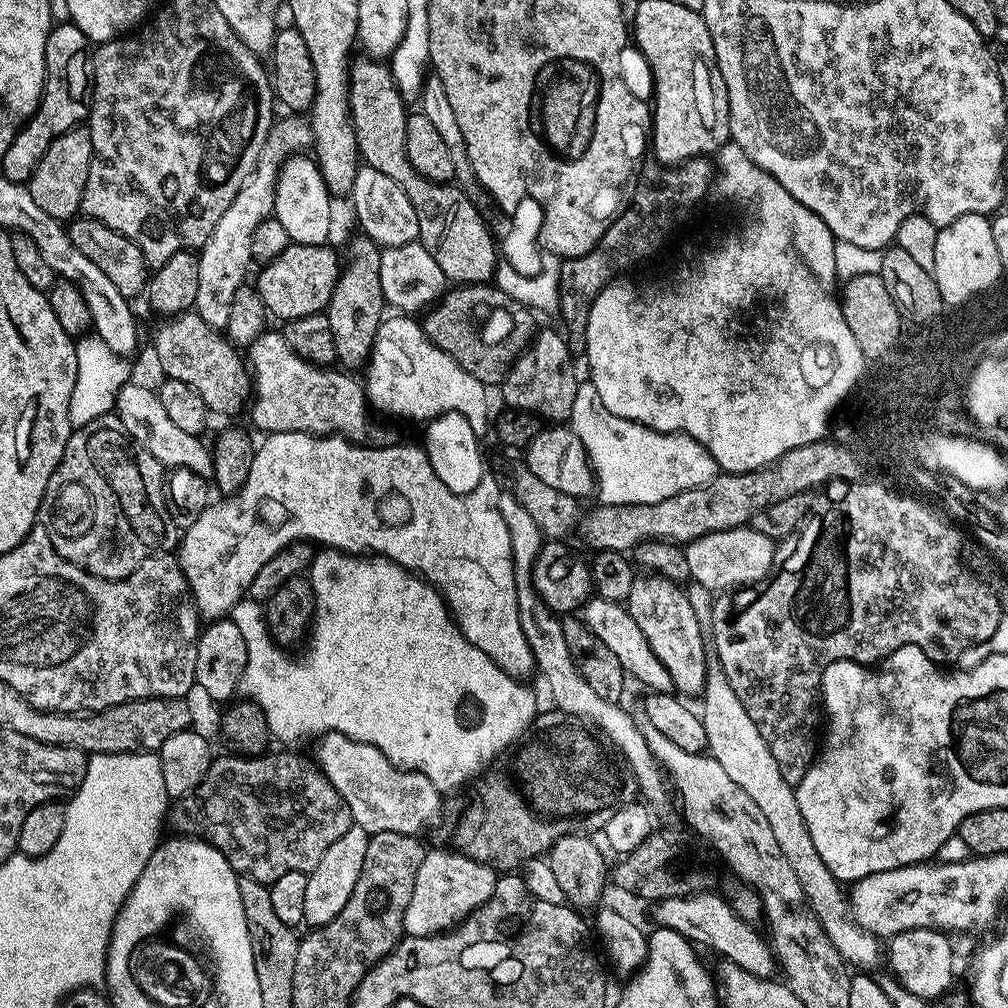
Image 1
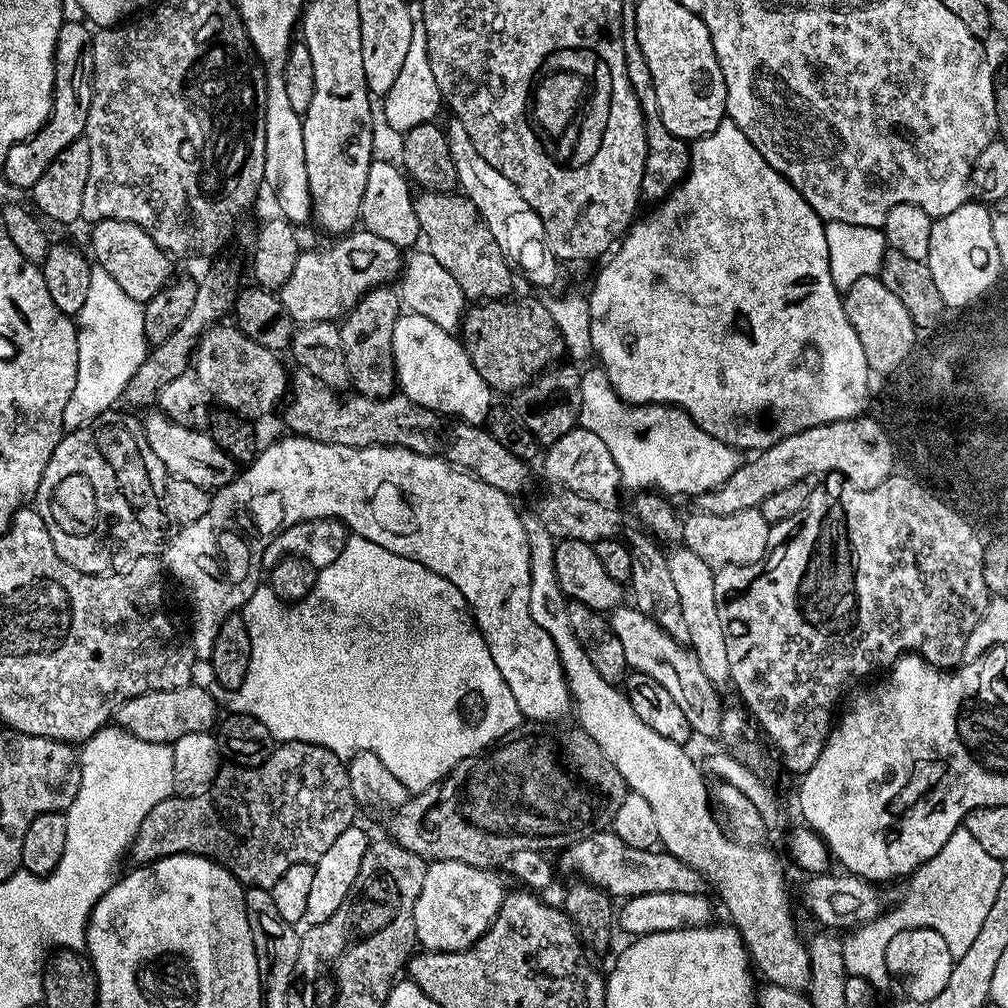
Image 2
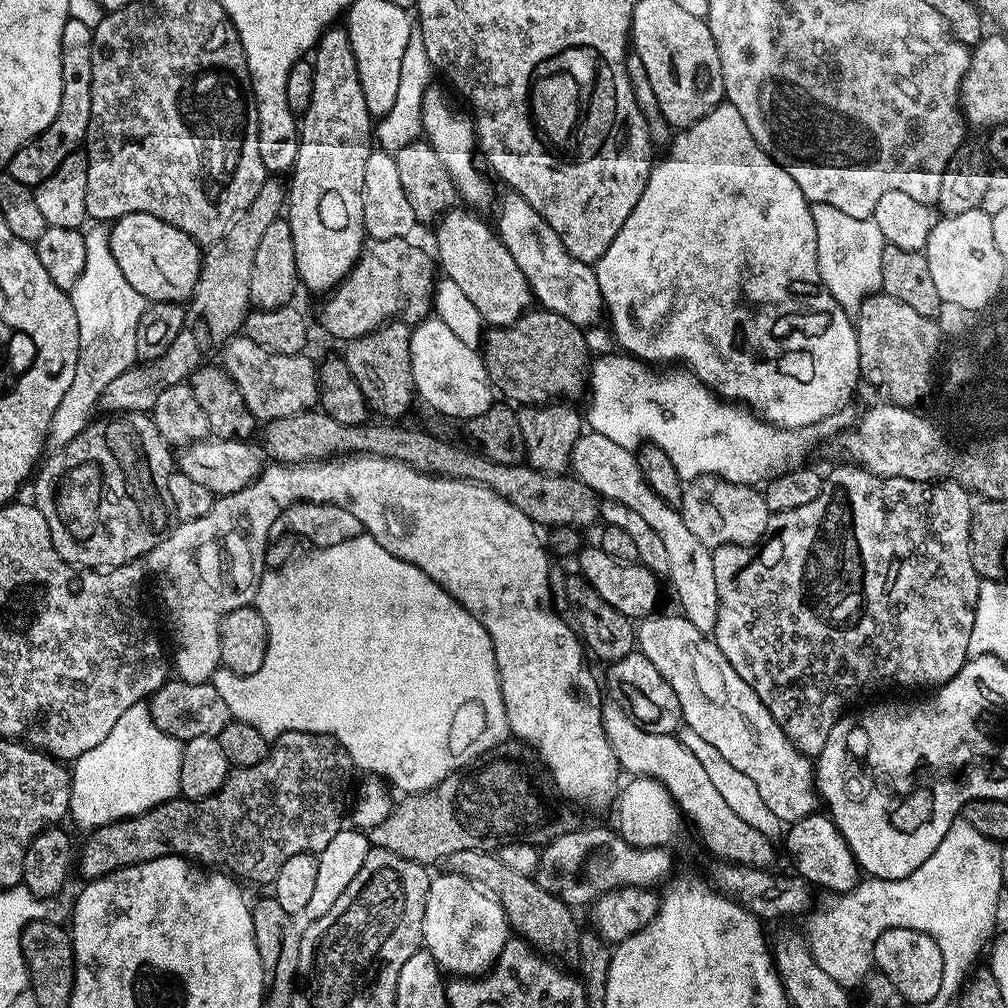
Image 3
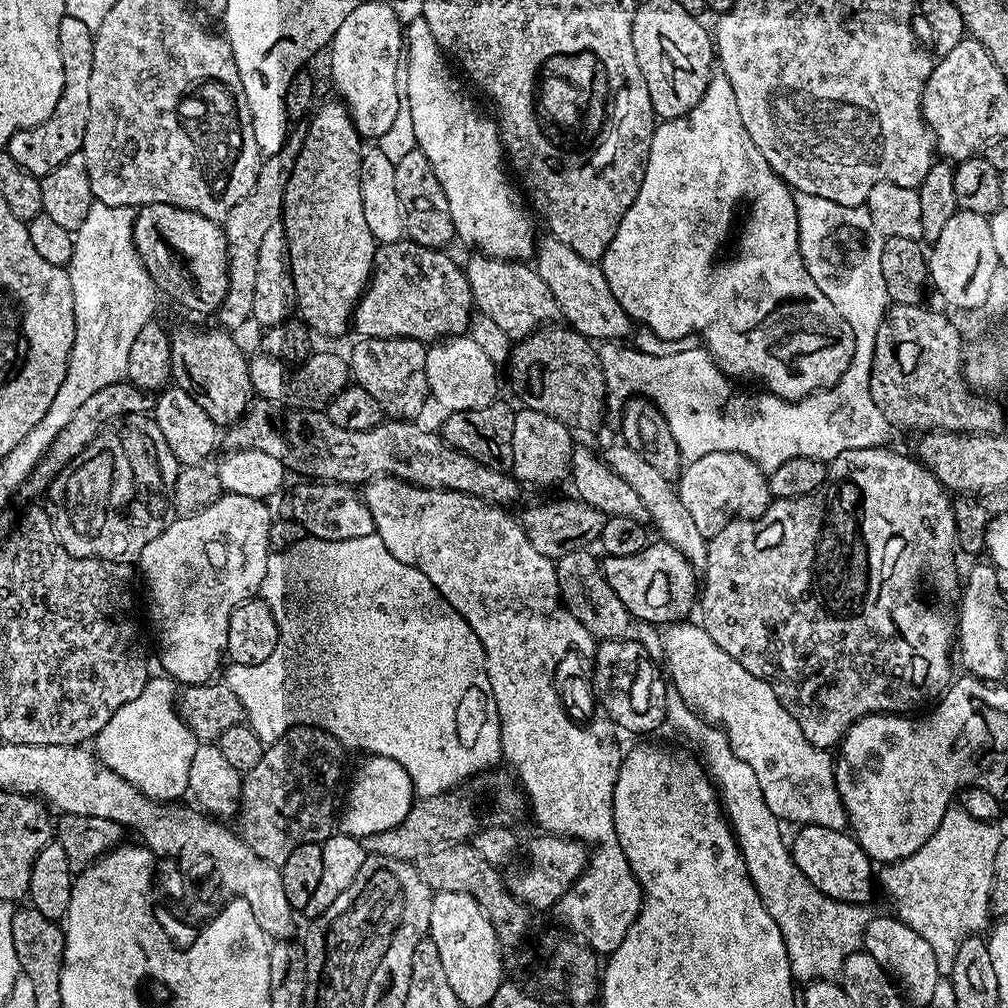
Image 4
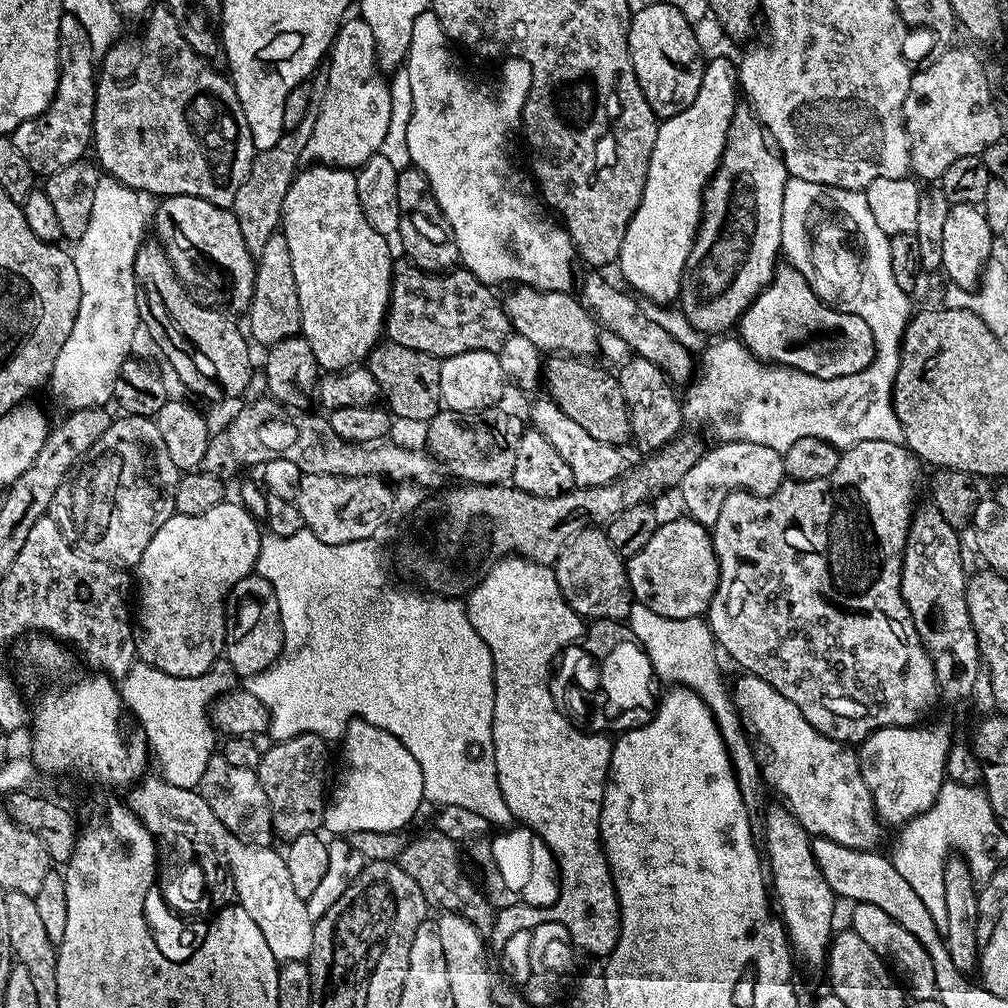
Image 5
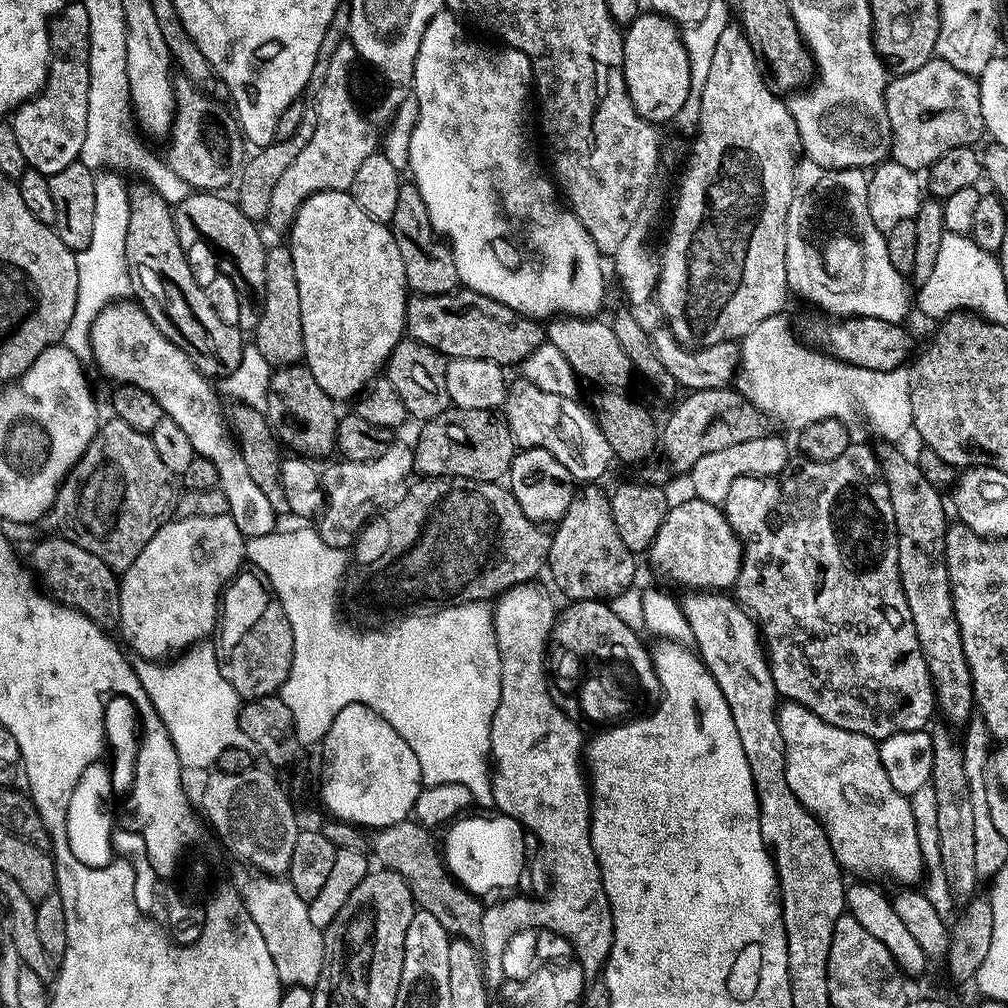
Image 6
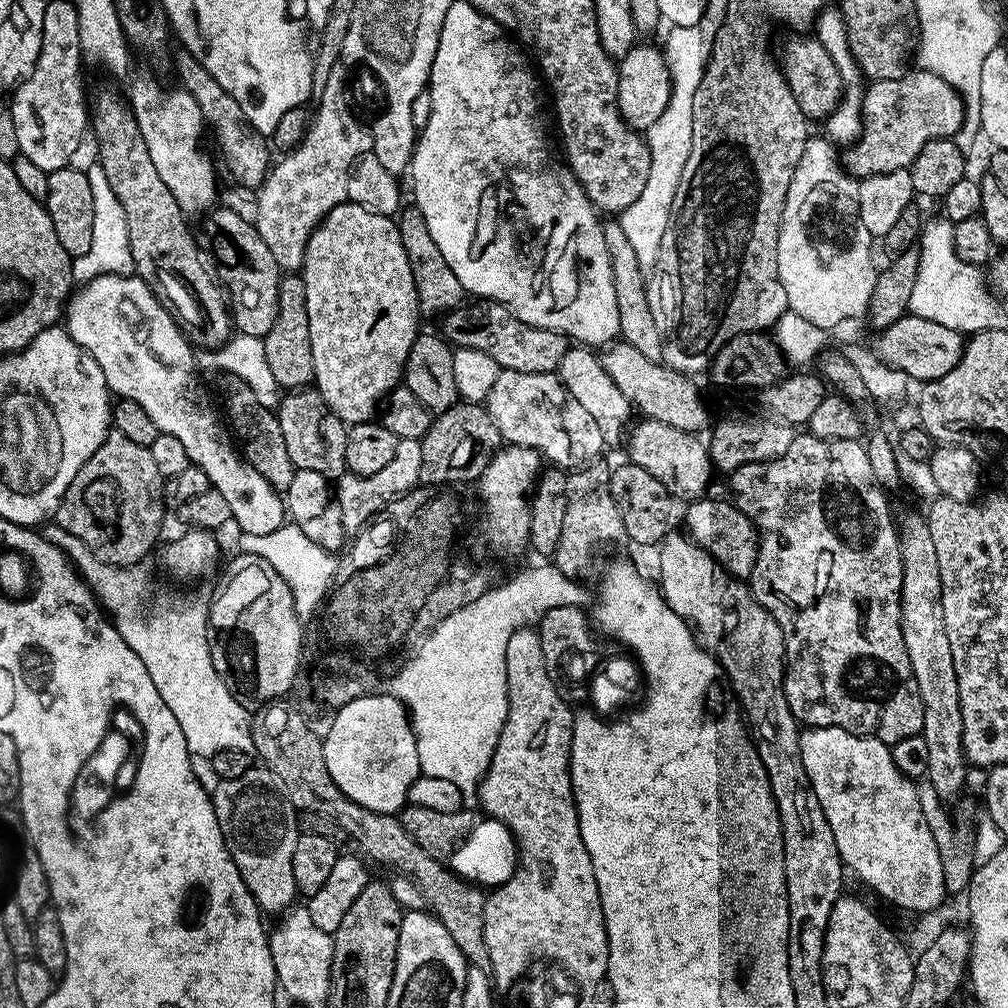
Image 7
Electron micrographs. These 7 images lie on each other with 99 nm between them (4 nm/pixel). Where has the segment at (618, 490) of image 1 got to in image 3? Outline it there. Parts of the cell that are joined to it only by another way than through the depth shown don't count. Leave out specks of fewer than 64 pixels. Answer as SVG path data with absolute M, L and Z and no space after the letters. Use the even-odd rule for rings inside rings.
M627 354L595 357L590 364L587 387L590 396L592 392L588 416L586 412L586 424L591 431L606 434L610 442L618 442L618 446L629 450L639 449L645 442L657 444L670 458L674 470L684 482L697 480L699 476L718 476L735 484L756 486L767 481L777 470L789 469L803 461L800 459L824 440L820 428L812 425L799 430L777 428L739 403L721 400L693 372L657 370Z

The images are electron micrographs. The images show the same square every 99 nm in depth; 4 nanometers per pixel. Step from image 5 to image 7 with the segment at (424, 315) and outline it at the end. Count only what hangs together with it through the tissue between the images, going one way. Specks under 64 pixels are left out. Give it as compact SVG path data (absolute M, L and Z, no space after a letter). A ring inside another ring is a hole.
M481 299L472 303L476 304L469 303L443 313L442 335L449 344L456 348L482 350L482 354L490 354L490 358L494 358L494 362L500 365L501 369L509 368L519 372L557 371L570 347L570 341L564 333L530 326L515 316L505 304Z

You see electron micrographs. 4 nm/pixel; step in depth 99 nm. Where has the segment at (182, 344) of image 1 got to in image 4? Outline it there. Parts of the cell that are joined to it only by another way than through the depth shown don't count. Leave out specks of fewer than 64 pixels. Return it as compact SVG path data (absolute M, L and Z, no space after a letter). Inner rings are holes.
M313 351L305 360L289 367L285 361L276 360L273 356L253 355L248 362L250 382L253 393L259 399L271 400L289 410L305 408L308 412L327 409L334 397L350 383L350 364L336 352Z

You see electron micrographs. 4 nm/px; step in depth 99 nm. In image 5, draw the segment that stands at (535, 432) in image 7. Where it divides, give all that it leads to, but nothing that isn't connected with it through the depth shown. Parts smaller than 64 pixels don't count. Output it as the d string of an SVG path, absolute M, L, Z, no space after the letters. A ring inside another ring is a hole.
M541 398L532 404L532 424L531 427L542 434L562 458L566 458L566 466L570 466L570 474L573 481L579 487L589 488L590 486L606 486L613 480L623 476L626 471L624 456L619 447L615 444L603 444L598 442L598 438L590 438L578 422L573 422L567 414L562 414L562 410L552 400Z

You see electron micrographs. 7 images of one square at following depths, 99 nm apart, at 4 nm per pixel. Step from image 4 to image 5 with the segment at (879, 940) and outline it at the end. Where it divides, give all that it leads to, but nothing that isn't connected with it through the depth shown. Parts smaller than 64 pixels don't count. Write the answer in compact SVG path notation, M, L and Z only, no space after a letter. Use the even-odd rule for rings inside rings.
M853 903L851 908L850 928L856 931L858 936L874 950L875 954L884 960L888 968L903 981L911 999L935 1000L934 962L930 962L930 954L926 954L922 942L918 942L918 938L914 938L914 934L910 934L910 930L898 926L898 922L894 922L894 918L890 918L890 914L885 914L879 906Z

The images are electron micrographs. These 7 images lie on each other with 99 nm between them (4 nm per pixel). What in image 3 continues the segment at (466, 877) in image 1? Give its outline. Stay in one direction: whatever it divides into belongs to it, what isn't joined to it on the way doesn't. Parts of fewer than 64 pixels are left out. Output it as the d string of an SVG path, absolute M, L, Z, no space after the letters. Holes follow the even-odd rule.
M447 870L428 882L426 914L422 918L423 947L445 973L456 978L475 978L488 971L510 938L502 906L476 880Z

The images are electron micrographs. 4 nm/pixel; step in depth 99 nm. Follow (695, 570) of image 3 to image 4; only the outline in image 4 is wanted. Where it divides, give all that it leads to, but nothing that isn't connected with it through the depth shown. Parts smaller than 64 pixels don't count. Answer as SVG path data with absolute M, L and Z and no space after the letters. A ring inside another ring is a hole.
M617 442L606 453L606 459L608 465L622 478L622 482L630 482L630 486L638 493L642 506L646 506L648 511L648 520L656 523L657 530L664 535L661 537L674 545L692 563L693 568L702 570L708 561L708 540L702 534L702 530L698 530L694 517L686 511L686 506L682 506L677 485L671 480L662 478L661 472L654 470L654 466L646 463L646 458L642 458L642 454L634 451L629 444Z

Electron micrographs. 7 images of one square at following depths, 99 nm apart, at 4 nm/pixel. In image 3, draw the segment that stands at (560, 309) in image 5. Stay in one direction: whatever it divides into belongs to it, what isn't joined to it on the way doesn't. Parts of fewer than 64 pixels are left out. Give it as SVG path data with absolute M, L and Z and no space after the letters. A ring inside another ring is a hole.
M460 206L445 212L435 225L434 256L439 271L441 268L444 271L441 273L453 280L466 293L466 298L474 302L485 325L506 328L533 307L532 287L526 282L526 274L518 270L518 262L510 258L510 250L506 250L493 225L476 216L479 215Z

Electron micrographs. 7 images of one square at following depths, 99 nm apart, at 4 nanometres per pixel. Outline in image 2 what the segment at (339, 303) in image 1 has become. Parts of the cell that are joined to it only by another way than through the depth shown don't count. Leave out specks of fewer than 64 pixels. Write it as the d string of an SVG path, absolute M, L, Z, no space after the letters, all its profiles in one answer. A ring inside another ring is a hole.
M392 286L372 288L349 310L340 324L342 354L346 354L346 370L350 370L350 385L359 395L386 398L397 391L396 367L392 343L394 322L402 314L397 289Z

